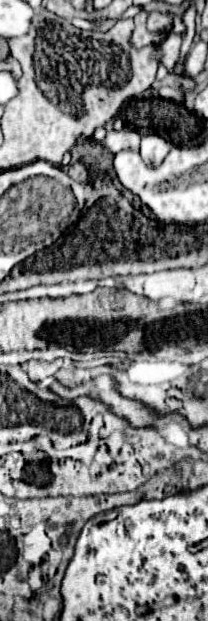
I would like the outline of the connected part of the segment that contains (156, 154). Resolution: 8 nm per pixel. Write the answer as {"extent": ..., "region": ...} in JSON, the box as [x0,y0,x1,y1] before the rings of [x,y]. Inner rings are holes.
{"extent":[141,134,171,166],"region":[[[147,134],[141,138],[141,158],[145,160],[147,166],[159,166],[159,162],[163,162],[169,150],[171,144],[157,134]]]}

